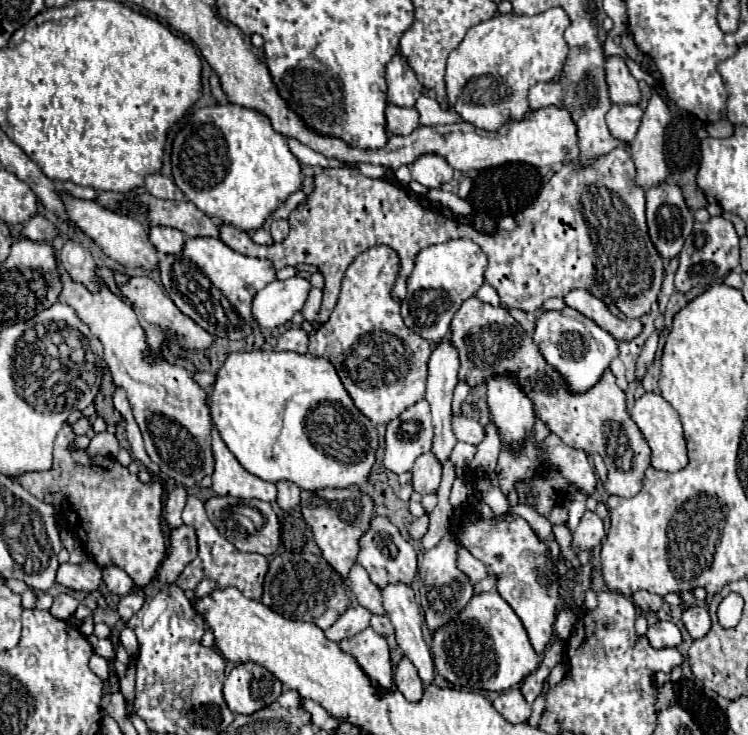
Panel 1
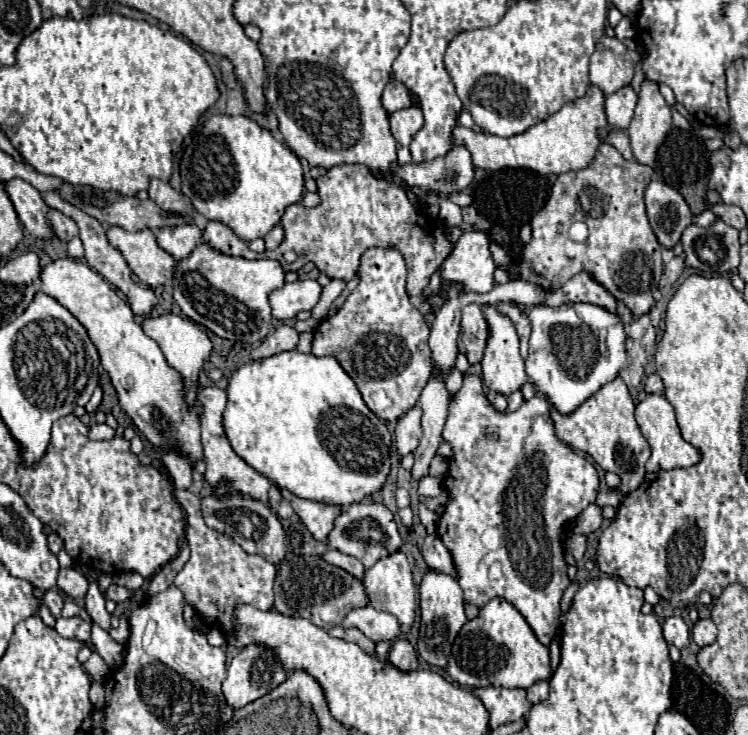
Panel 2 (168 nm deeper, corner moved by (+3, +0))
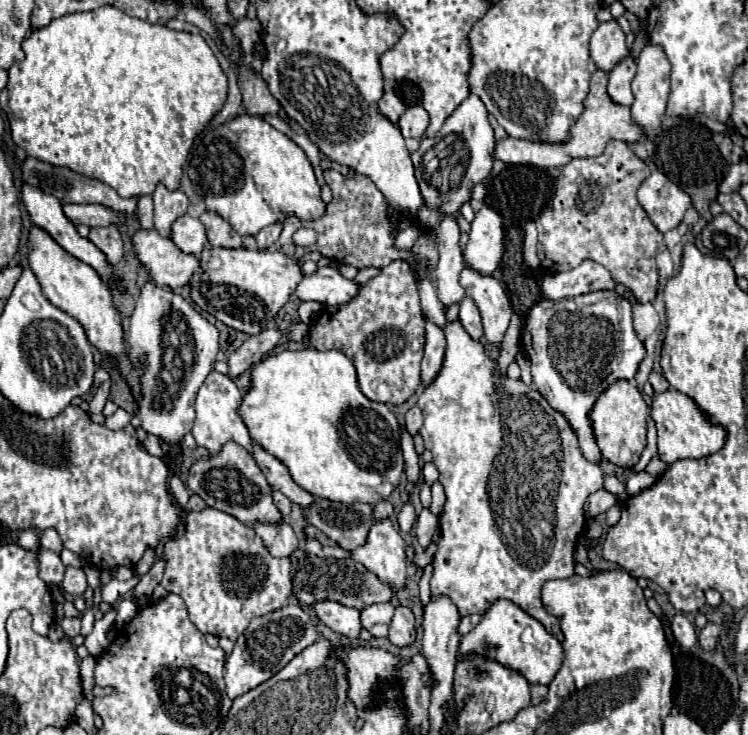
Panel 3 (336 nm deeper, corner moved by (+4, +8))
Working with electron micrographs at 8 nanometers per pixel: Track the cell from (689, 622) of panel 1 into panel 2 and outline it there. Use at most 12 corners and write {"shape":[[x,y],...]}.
{"shape":[[700,620],[692,628],[694,642],[702,648],[716,640],[716,624]]}

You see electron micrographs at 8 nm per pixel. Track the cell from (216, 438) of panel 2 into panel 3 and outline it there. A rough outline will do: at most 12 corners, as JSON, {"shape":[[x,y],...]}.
{"shape":[[211,370],[195,400],[195,442],[217,456],[235,442],[251,452],[237,416],[241,392]]}

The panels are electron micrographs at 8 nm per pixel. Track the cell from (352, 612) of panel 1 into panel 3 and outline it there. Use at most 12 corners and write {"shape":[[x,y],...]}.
{"shape":[[371,604],[361,624],[375,638],[387,636],[395,606]]}

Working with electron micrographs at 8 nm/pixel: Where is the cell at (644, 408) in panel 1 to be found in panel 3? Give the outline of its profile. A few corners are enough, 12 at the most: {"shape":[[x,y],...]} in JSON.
{"shape":[[677,390],[653,396],[659,458],[705,458],[725,444]]}

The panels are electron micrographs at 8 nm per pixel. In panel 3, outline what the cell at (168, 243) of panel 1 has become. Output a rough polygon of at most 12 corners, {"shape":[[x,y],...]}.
{"shape":[[189,214],[175,220],[171,240],[185,254],[207,244],[201,220]]}

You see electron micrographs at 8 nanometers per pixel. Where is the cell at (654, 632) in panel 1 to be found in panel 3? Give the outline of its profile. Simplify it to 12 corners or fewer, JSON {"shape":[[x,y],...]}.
{"shape":[[681,612],[673,616],[671,630],[685,650],[697,642],[697,630]]}

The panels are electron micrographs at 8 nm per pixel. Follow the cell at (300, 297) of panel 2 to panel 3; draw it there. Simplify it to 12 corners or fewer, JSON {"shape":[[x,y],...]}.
{"shape":[[337,268],[303,276],[293,296],[323,304],[345,304],[357,284]]}

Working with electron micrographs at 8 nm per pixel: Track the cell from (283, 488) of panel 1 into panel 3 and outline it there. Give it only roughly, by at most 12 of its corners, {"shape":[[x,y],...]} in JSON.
{"shape":[[273,490],[273,502],[283,516],[291,512],[291,500]]}

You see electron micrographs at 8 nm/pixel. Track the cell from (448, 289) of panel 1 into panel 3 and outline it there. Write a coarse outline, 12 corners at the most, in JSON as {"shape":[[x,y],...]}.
{"shape":[[483,206],[463,260],[483,276],[501,264],[501,216]]}

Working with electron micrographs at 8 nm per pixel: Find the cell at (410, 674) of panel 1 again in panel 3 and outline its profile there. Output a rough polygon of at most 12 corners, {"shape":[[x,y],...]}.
{"shape":[[397,606],[389,640],[397,648],[415,642],[415,618],[407,606]]}

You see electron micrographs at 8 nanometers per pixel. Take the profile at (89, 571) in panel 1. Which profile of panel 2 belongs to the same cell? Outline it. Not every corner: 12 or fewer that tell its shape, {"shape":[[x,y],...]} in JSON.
{"shape":[[74,568],[58,574],[58,588],[70,598],[84,598],[88,578]]}

